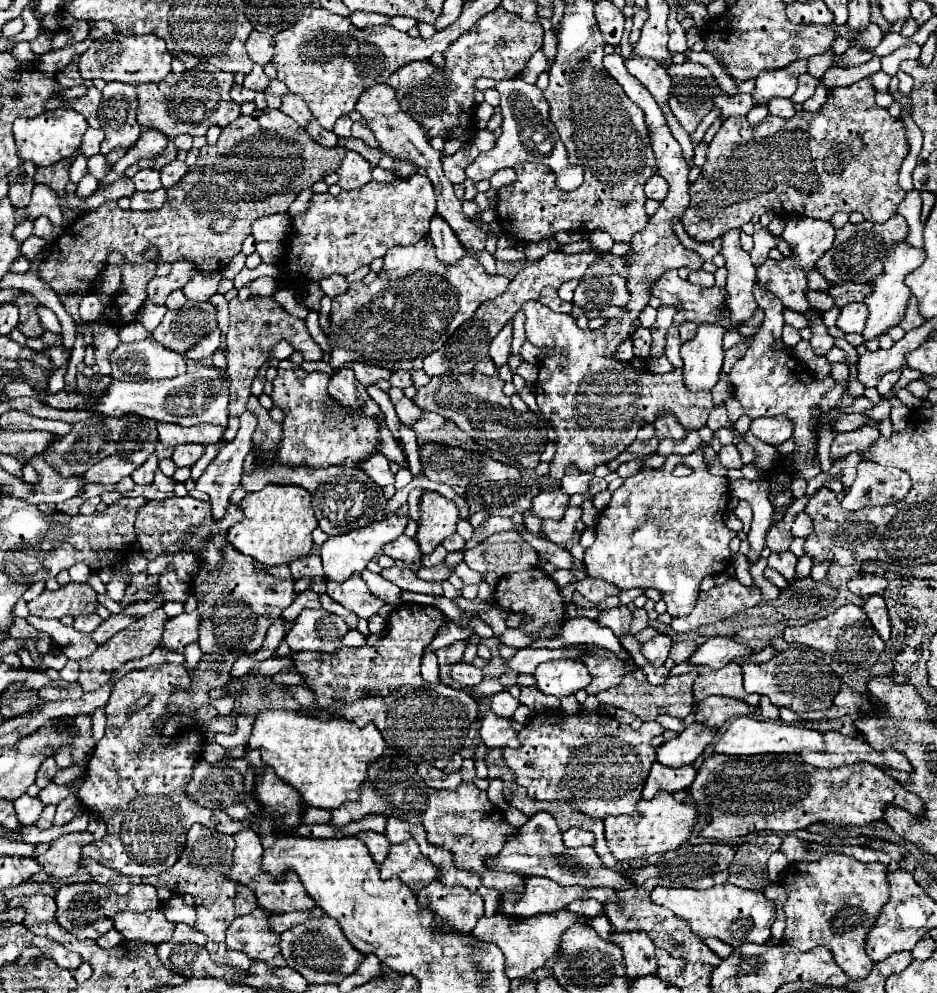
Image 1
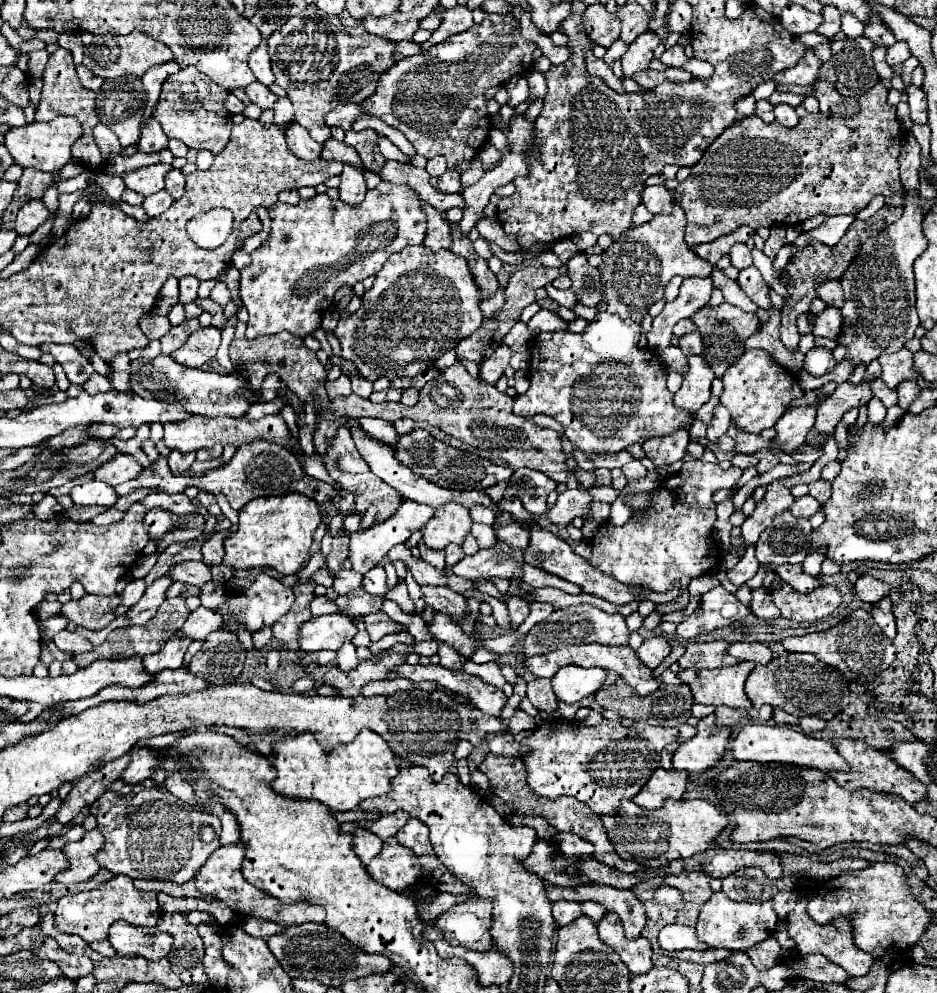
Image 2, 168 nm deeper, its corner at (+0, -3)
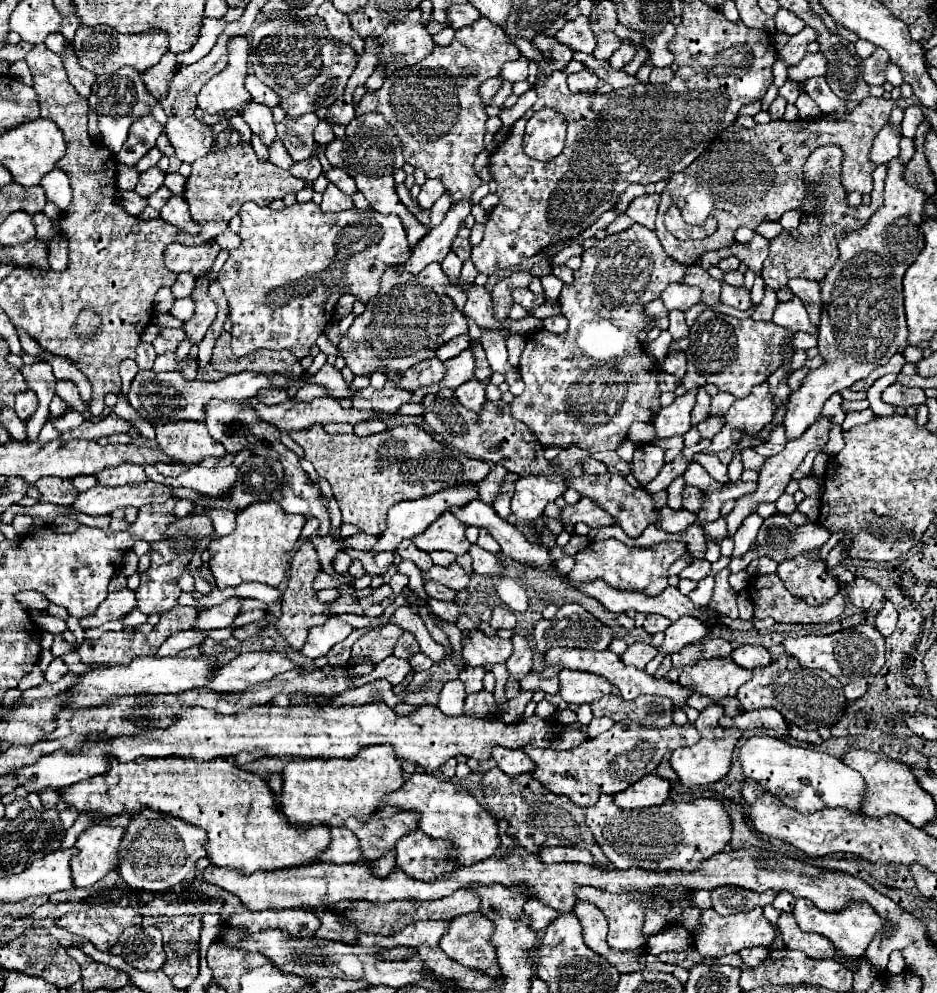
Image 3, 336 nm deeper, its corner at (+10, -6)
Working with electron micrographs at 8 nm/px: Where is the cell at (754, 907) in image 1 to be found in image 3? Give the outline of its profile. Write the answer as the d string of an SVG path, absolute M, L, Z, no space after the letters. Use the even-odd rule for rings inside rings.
M702 909L700 911L700 925L698 925L698 935L694 935L694 947L698 953L704 957L720 957L726 953L738 953L740 949L746 947L772 947L774 941L774 929L770 921L764 917L762 909L752 909L746 913L736 913L736 915L718 915L714 909Z

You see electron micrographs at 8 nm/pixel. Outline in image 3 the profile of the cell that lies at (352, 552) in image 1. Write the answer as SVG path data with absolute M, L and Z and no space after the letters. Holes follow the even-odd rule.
M452 487L448 491L438 491L434 495L422 497L422 499L412 499L412 501L398 501L394 503L394 507L390 507L388 511L388 519L386 519L386 531L378 537L376 545L372 547L370 555L376 555L380 551L394 551L398 547L398 543L402 543L402 539L412 539L416 535L420 535L432 521L436 521L448 507L452 505L466 505L470 499L476 499L478 491L476 487Z

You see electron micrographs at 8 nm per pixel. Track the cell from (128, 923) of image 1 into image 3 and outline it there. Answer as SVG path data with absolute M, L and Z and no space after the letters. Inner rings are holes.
M130 927L108 953L122 957L138 971L158 971L164 965L162 935L156 927Z

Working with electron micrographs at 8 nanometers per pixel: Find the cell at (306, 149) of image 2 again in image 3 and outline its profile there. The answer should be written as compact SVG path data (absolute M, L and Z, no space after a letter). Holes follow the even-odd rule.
M308 157L304 161L296 161L292 167L290 167L290 173L294 177L300 177L300 179L308 179L308 181L314 181L318 175L322 175L322 165L320 161L314 157Z

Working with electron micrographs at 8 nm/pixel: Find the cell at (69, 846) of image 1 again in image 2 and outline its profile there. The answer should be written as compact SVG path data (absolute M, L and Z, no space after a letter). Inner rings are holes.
M90 830L82 840L66 844L64 854L70 860L70 870L56 876L56 882L74 884L74 882L86 882L92 876L96 876L100 870L96 854L102 850L102 846L104 846L104 836L100 830Z

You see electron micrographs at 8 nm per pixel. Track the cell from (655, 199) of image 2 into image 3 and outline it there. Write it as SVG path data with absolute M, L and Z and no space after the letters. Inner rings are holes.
M658 193L636 197L628 205L626 215L632 217L636 223L648 227L648 229L654 229L654 221L656 221L656 213L658 213L658 203L660 203L660 195Z

